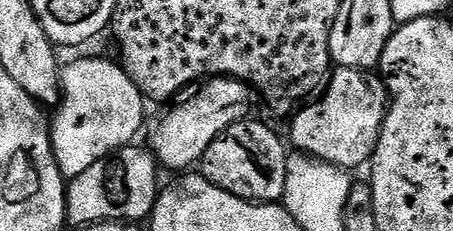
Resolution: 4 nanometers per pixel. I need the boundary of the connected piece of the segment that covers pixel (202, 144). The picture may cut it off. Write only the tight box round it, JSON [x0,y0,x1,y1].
[150,77,254,173]

